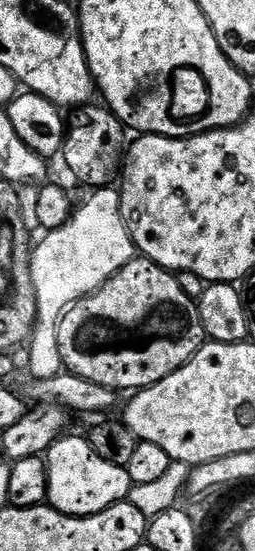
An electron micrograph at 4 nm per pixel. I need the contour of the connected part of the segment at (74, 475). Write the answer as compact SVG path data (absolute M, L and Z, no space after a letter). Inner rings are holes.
M69 436L60 437L48 453L44 454L49 488L48 504L68 517L90 517L126 500L134 486L133 480L129 478L128 468L107 463L107 459L99 459L99 455L95 455L91 443L84 436Z

